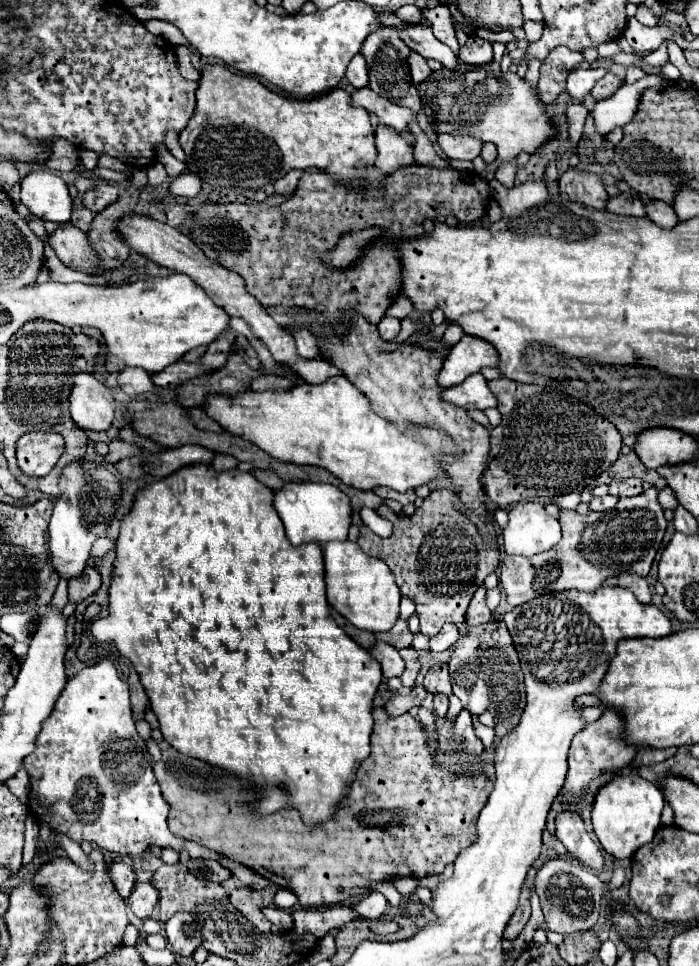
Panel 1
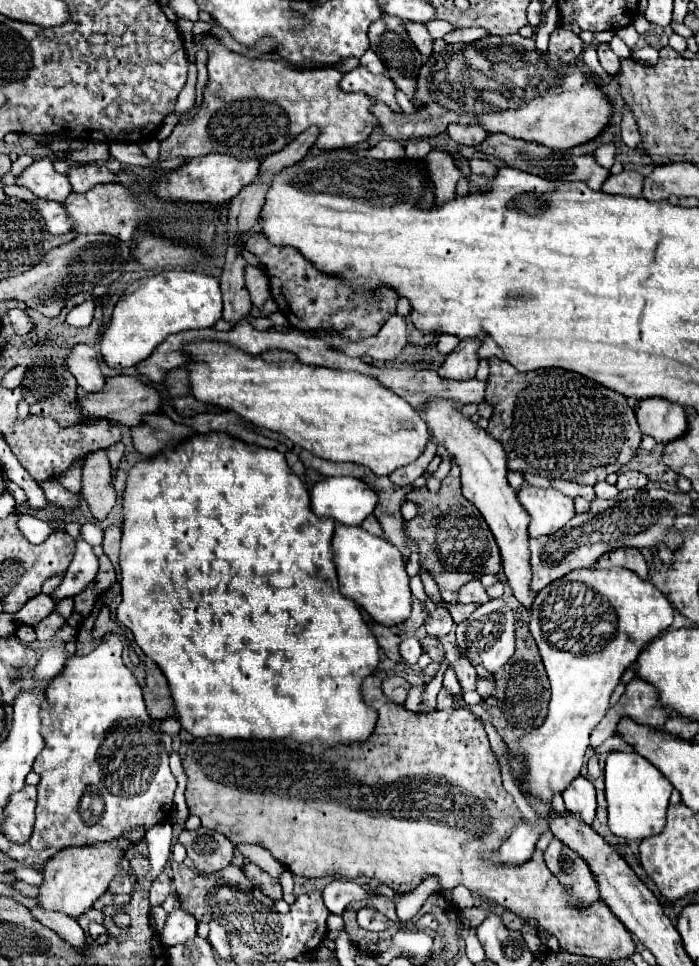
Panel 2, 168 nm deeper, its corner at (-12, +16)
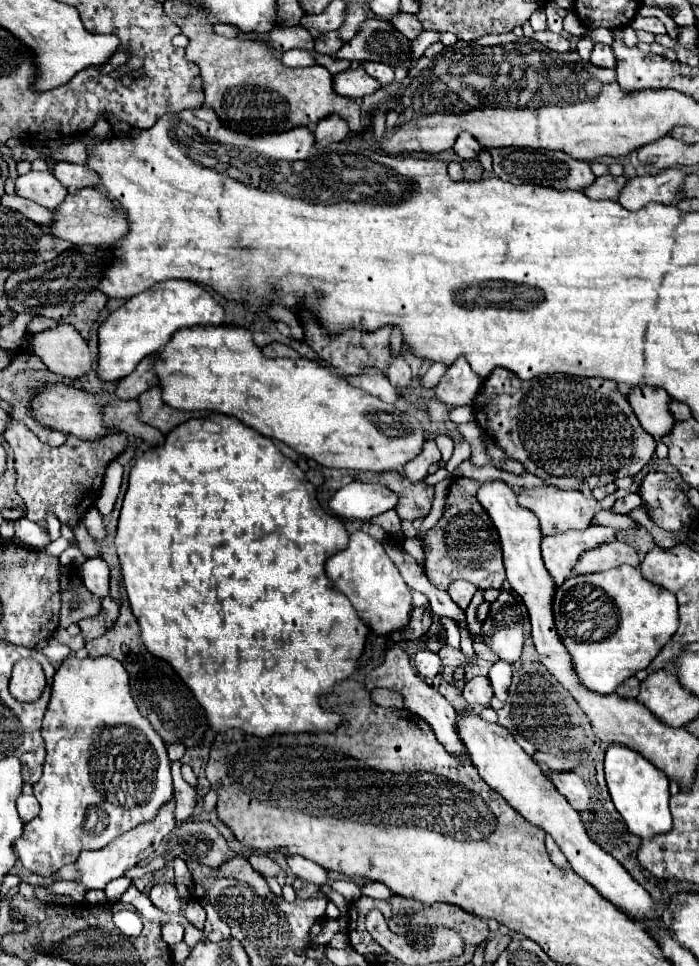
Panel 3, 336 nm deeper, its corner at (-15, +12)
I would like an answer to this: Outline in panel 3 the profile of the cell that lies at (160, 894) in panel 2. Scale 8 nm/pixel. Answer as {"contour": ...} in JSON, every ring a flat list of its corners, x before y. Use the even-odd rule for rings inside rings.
{"contour":[[159,882,159,884,155,884,155,886,151,888,151,892,149,892,149,898,151,898,151,902,153,902,157,908,165,910,167,914,177,914,177,912,181,912,179,894,177,894,177,890,175,890,175,886,173,886,171,882]]}

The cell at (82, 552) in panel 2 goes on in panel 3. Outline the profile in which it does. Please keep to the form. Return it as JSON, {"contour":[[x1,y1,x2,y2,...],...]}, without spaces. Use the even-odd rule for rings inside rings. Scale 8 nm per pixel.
{"contour":[[89,558,85,564,81,564,79,578,91,594,99,598,109,594,109,568,103,558]]}

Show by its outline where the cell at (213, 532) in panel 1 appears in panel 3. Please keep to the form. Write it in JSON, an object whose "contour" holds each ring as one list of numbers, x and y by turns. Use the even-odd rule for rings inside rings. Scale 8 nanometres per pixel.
{"contour":[[211,414,209,418,191,418,173,428,167,434,165,444,151,448,141,458,137,458,129,474,129,488,125,492,115,536,123,586,127,590,131,610,139,622,143,644,153,656,169,662,175,672,179,672,187,688,191,688,195,700,199,700,199,706,203,708,213,732,239,728,247,734,267,738,287,732,327,732,343,724,343,714,325,710,319,704,319,696,331,694,339,682,357,672,359,658,369,634,367,624,359,618,347,596,343,596,343,592,339,592,325,574,325,560,333,552,345,548,347,542,349,534,345,526,319,506,315,498,315,486,305,480,301,468,283,456,269,438,261,436,249,426,243,426,231,416]]}

